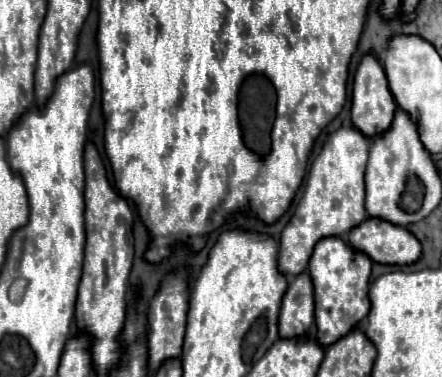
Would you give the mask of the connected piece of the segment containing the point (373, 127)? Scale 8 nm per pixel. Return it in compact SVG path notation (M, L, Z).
M365 56L355 72L355 82L353 82L353 108L351 108L351 120L353 126L367 138L373 138L377 134L383 134L391 128L393 116L395 116L397 104L389 92L385 72L381 64L377 62L375 56Z

